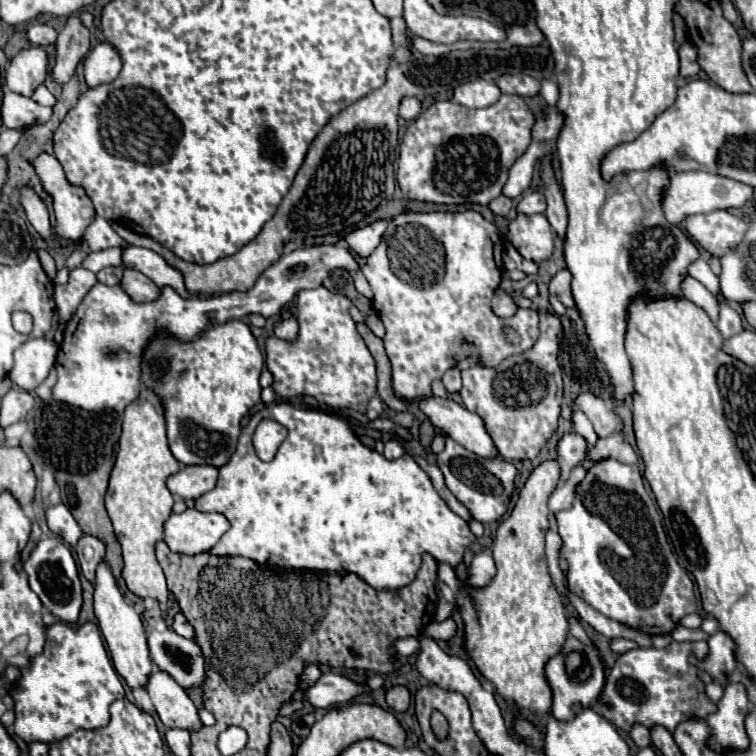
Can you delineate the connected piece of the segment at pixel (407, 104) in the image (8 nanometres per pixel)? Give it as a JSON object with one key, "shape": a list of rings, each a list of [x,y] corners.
{"shape":[[[404,97],[400,101],[400,109],[398,109],[398,115],[404,119],[404,121],[414,121],[418,115],[420,115],[420,101],[414,99],[414,97]]]}

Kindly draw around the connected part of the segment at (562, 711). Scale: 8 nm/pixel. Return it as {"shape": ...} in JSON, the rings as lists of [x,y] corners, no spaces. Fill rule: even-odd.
{"shape":[[[572,635],[566,637],[560,653],[554,655],[552,659],[548,659],[548,663],[544,667],[544,675],[546,675],[546,681],[552,689],[552,715],[556,719],[570,719],[570,715],[574,715],[574,711],[576,711],[574,707],[594,707],[596,701],[598,701],[598,695],[602,693],[602,687],[604,687],[604,667],[602,667],[602,661],[600,661],[600,651],[596,647],[584,645],[582,641],[578,641]],[[570,651],[580,651],[588,657],[588,663],[592,667],[592,675],[586,681],[574,681],[574,679],[570,679],[570,675],[566,675],[564,659]]]}

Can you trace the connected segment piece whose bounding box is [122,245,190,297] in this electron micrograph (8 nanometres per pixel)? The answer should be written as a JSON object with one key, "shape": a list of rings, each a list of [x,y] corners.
{"shape":[[[128,245],[122,251],[122,269],[134,269],[150,277],[158,287],[170,285],[174,291],[178,291],[182,297],[190,297],[190,293],[184,287],[184,279],[180,271],[174,271],[158,253],[144,249],[144,247],[134,247]]]}

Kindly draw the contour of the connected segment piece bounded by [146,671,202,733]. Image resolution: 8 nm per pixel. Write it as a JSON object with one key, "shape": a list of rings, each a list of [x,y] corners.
{"shape":[[[162,671],[152,673],[146,691],[166,729],[188,729],[192,733],[202,727],[196,705],[170,675],[162,675]]]}

